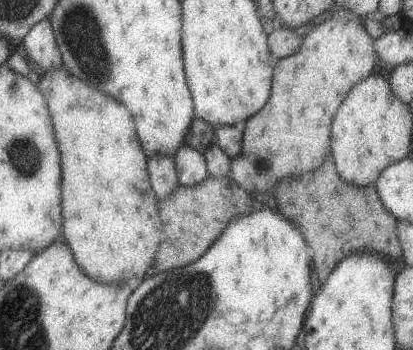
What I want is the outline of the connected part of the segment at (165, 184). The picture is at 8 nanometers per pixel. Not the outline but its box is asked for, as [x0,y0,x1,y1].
[147,155,179,201]

